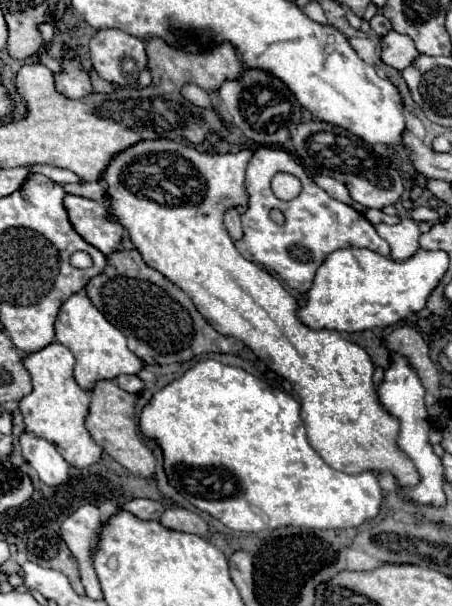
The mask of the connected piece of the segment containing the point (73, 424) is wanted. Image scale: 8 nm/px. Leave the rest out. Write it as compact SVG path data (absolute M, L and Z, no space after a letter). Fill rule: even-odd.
M51 342L45 348L41 348L33 354L27 354L23 358L23 366L27 368L27 372L31 374L31 380L33 380L31 394L27 394L19 400L19 410L23 414L25 430L53 442L59 448L59 454L71 466L85 468L85 466L95 464L103 450L99 444L93 442L91 434L87 432L87 428L83 424L87 410L89 410L91 394L87 390L79 388L79 384L73 378L75 358L73 358L71 350L59 342Z

